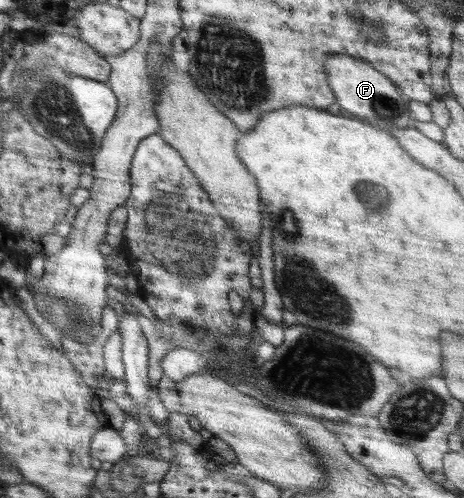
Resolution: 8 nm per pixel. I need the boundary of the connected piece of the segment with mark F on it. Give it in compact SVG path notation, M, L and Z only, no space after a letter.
M331 55L324 63L329 87L334 93L337 105L341 105L351 115L357 115L376 128L390 131L410 126L408 100L385 75L360 58L347 55Z

